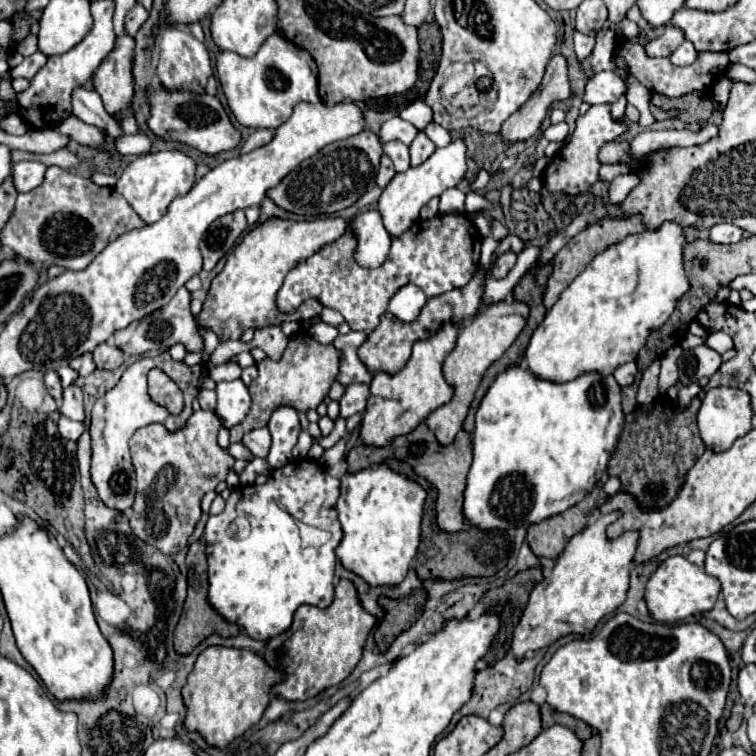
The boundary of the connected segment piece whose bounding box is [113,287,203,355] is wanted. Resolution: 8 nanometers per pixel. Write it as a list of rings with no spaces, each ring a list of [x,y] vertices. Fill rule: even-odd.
[[[181,287],[177,291],[177,295],[165,307],[161,307],[161,309],[149,313],[147,317],[143,317],[141,321],[135,321],[129,327],[117,331],[113,335],[113,343],[129,355],[143,355],[147,351],[165,351],[169,345],[175,345],[175,343],[183,343],[187,347],[187,351],[201,351],[203,341],[195,329],[195,319],[191,315],[189,305],[191,305],[191,293],[185,287]]]

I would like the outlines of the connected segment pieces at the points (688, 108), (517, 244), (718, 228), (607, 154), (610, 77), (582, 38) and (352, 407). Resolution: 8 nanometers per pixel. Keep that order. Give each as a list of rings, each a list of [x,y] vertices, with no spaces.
[[[697,91],[697,93],[689,93],[677,99],[669,99],[669,97],[661,97],[661,95],[653,95],[653,103],[657,107],[661,107],[663,111],[679,111],[679,119],[685,123],[691,121],[707,121],[713,113],[713,101],[711,95]]]
[[[507,235],[501,243],[499,243],[499,247],[497,247],[497,251],[493,253],[493,261],[497,259],[497,255],[501,255],[501,253],[505,253],[505,251],[515,251],[515,253],[521,253],[521,249],[523,249],[525,245],[523,245],[523,241],[517,237],[517,235]]]
[[[717,223],[709,229],[709,239],[713,243],[737,243],[743,237],[743,229],[731,223]]]
[[[613,141],[613,143],[605,145],[605,149],[601,149],[601,153],[599,153],[599,159],[601,159],[601,163],[629,161],[629,143]]]
[[[601,71],[601,73],[595,73],[587,81],[585,93],[583,93],[583,101],[587,101],[589,105],[613,103],[625,91],[627,91],[625,83],[621,81],[619,75],[615,75],[613,71]]]
[[[575,33],[575,53],[577,53],[577,61],[583,63],[591,51],[595,47],[595,37],[589,37],[589,35],[583,35],[583,33]]]
[[[349,385],[345,395],[339,401],[339,405],[341,405],[341,417],[347,419],[347,417],[351,417],[355,413],[365,411],[367,397],[369,397],[369,385]]]

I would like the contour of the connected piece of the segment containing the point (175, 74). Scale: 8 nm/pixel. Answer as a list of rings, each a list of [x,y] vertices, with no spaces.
[[[173,25],[169,29],[163,29],[159,37],[159,65],[157,65],[157,77],[165,87],[179,87],[179,89],[197,89],[203,91],[207,77],[213,73],[209,53],[201,41],[197,41],[191,31],[187,29],[175,29]]]

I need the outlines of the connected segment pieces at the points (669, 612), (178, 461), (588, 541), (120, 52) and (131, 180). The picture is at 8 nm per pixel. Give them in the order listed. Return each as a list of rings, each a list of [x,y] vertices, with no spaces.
[[[673,555],[665,559],[657,571],[651,575],[647,589],[645,589],[645,601],[651,617],[661,623],[677,623],[683,621],[695,613],[709,611],[719,595],[719,581],[713,575],[707,575],[701,567],[693,565],[681,555]]]
[[[213,411],[193,413],[185,427],[169,431],[163,423],[149,423],[135,431],[129,441],[137,471],[137,497],[131,515],[131,531],[147,545],[165,555],[175,555],[187,541],[201,517],[201,499],[227,477],[235,459],[217,443],[219,419]]]
[[[621,511],[599,515],[593,525],[587,525],[581,533],[573,535],[563,553],[557,557],[551,575],[535,585],[523,617],[513,631],[511,651],[517,659],[525,657],[525,651],[537,651],[567,633],[589,635],[599,619],[613,613],[625,601],[639,531],[627,531],[617,539],[609,539],[607,525],[619,517]]]
[[[119,37],[115,49],[93,73],[93,87],[101,95],[105,111],[117,121],[117,115],[121,111],[133,113],[133,99],[137,93],[137,83],[133,75],[133,51],[133,37]]]
[[[181,151],[145,153],[145,155],[139,155],[137,159],[133,159],[125,167],[115,189],[117,189],[117,193],[121,193],[127,199],[127,203],[133,207],[133,211],[145,223],[155,223],[167,213],[167,209],[175,197],[185,195],[195,185],[195,169],[197,169],[197,163]]]

